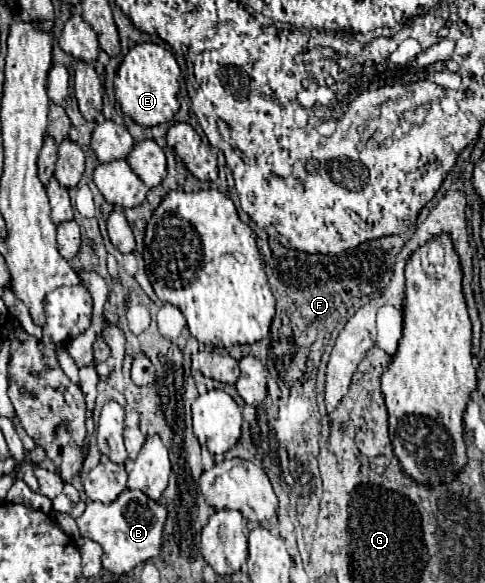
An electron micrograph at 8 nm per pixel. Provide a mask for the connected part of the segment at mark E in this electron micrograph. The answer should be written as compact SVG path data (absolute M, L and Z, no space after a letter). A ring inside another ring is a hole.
M149 42L137 44L135 48L129 50L129 54L125 56L113 80L115 100L119 102L121 110L127 116L131 116L139 126L145 126L145 128L159 126L163 122L169 122L179 110L179 100L177 100L179 76L181 76L181 70L177 66L177 60L167 48L159 44L149 44Z

